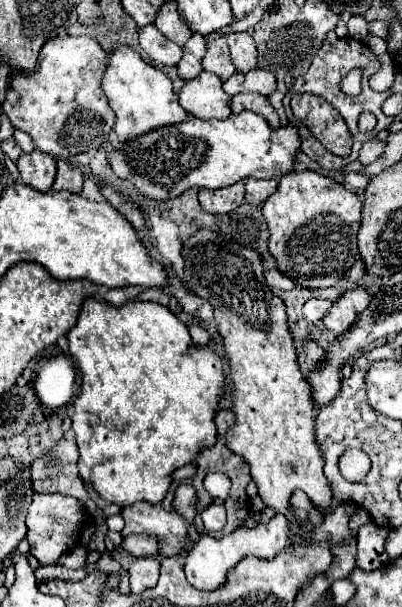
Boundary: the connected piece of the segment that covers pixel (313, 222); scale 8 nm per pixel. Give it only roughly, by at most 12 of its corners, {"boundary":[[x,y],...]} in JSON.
{"boundary":[[312,170],[262,208],[278,270],[332,286],[358,258],[362,200]]}

